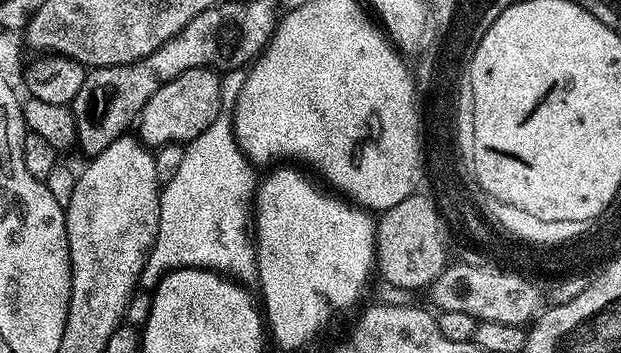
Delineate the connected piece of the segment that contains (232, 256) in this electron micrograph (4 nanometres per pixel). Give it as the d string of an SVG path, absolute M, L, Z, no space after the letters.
M221 114L214 118L214 122L210 122L210 126L202 130L202 134L198 134L198 138L187 141L179 169L174 178L163 185L160 194L158 234L152 249L148 251L148 260L144 263L138 281L141 289L155 289L156 283L175 268L209 268L212 272L239 278L244 282L256 280L256 246L250 235L250 205L258 187L258 176L252 171L252 161L244 155L236 141L231 115Z

